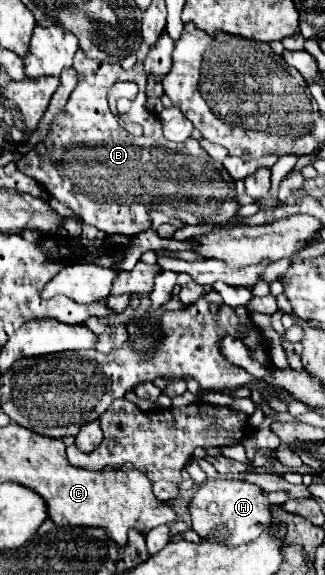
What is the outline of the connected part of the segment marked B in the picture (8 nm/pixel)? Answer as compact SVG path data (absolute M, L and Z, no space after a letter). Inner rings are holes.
M82 49L74 55L78 85L74 87L62 115L62 141L54 143L50 137L50 151L46 153L46 173L40 169L40 155L26 155L18 161L18 169L40 181L46 191L60 203L72 207L76 215L104 231L106 235L134 237L150 229L150 211L162 211L170 217L194 217L194 223L222 225L230 221L240 203L236 201L236 185L220 161L208 155L186 155L172 147L160 131L160 123L144 123L140 137L130 135L110 111L106 93L116 81L134 81L146 85L142 63L130 71L118 63L100 63L88 59ZM90 141L90 147L86 145ZM84 145L84 149L80 149Z

